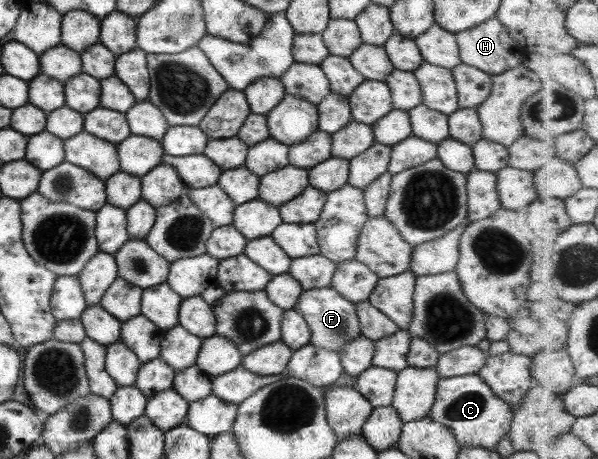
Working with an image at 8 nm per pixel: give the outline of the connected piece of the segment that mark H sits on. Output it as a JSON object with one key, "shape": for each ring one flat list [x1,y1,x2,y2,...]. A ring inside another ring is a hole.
{"shape":[[489,18,487,21,460,31,455,34,456,44,459,49,459,59,461,64,476,67,479,71,484,71,489,75,497,75,508,69,517,67,525,63,527,58,523,49,507,33,497,18]]}

